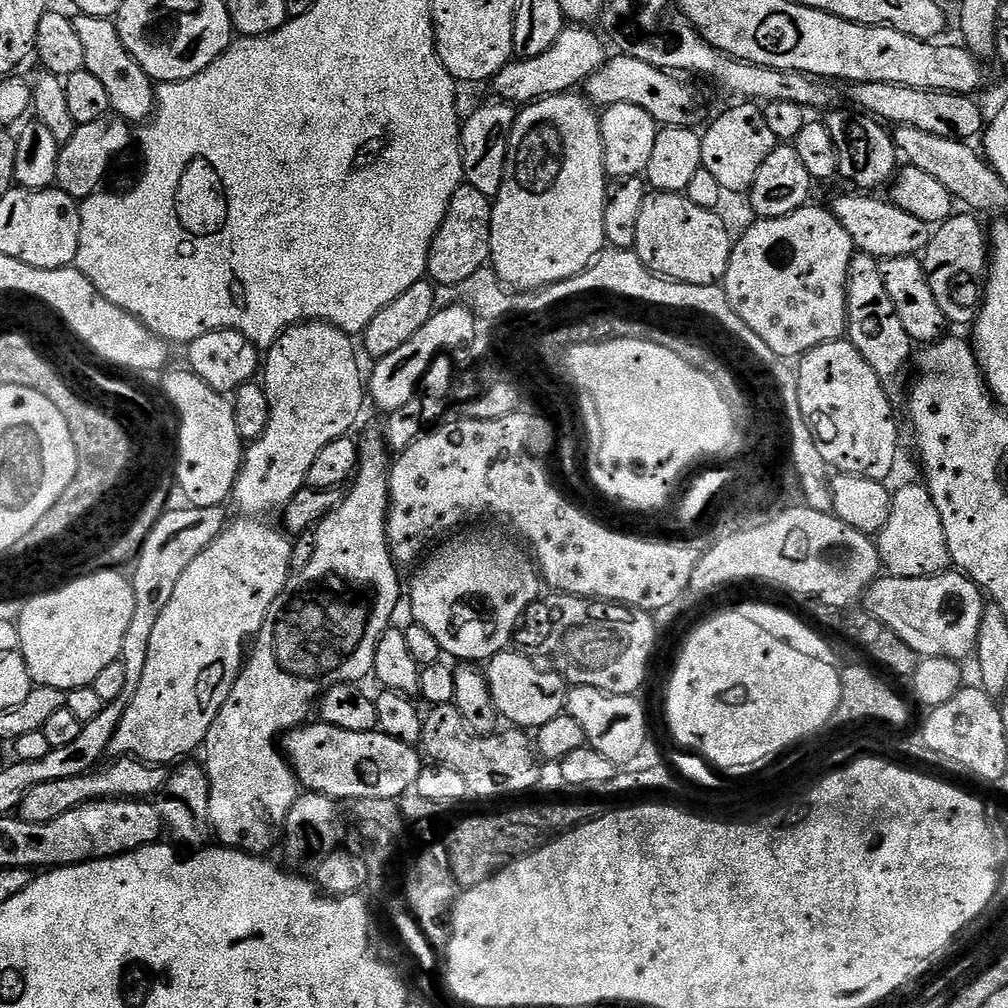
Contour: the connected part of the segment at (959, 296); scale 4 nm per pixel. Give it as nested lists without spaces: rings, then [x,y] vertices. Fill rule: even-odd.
[[[970,212],[961,213],[954,214],[933,231],[931,242],[922,253],[930,290],[942,314],[946,314],[949,323],[953,325],[969,325],[975,321],[982,302],[982,279],[987,273],[987,259],[990,255],[987,231],[979,222],[981,219]]]

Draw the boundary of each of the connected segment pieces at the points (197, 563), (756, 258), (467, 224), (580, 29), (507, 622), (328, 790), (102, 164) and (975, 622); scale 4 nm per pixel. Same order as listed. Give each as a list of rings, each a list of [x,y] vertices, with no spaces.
[[[310,320],[287,328],[267,349],[262,360],[262,387],[268,403],[268,425],[260,439],[251,441],[243,449],[230,497],[231,503],[236,503],[237,510],[244,516],[226,523],[218,536],[178,577],[170,600],[164,605],[154,625],[142,680],[130,696],[125,713],[109,742],[107,751],[113,757],[172,766],[191,757],[188,755],[203,745],[246,659],[246,645],[259,632],[274,598],[282,591],[290,575],[288,567],[292,564],[293,541],[286,538],[279,527],[271,528],[252,516],[272,512],[275,508],[280,510],[288,505],[305,487],[310,466],[314,458],[318,458],[318,450],[349,435],[360,416],[360,407],[364,402],[366,404],[366,384],[362,378],[360,381],[356,352],[348,340],[351,340],[349,333],[343,332],[341,328],[323,324],[321,320]]]
[[[805,206],[782,218],[753,219],[753,224],[733,243],[730,266],[722,287],[734,314],[781,358],[799,358],[831,340],[839,340],[848,331],[848,271],[854,255],[850,234],[827,207]]]
[[[463,183],[454,190],[454,198],[450,198],[450,206],[446,210],[446,218],[442,226],[434,234],[432,245],[428,251],[427,279],[433,285],[455,288],[457,284],[466,282],[470,274],[489,263],[488,243],[490,242],[490,222],[492,221],[492,200],[482,194],[482,190],[474,190],[474,186]]]
[[[588,26],[565,27],[564,33],[557,38],[554,46],[550,46],[550,50],[529,60],[513,59],[495,76],[490,87],[500,95],[497,97],[501,101],[513,106],[531,104],[541,96],[556,96],[559,92],[579,89],[590,74],[603,66],[606,59],[605,41],[600,41],[590,29]]]
[[[480,532],[459,536],[445,539],[439,545],[441,548],[415,569],[417,572],[412,576],[412,585],[406,588],[406,604],[412,607],[411,619],[430,630],[431,637],[438,642],[445,657],[453,656],[448,658],[456,662],[487,662],[513,643],[518,625],[541,595],[542,581],[529,553],[519,543],[503,544]]]
[[[308,722],[301,727],[293,728],[282,740],[282,751],[301,789],[316,792],[319,796],[329,796],[337,802],[343,802],[343,800],[355,802],[362,799],[396,802],[415,785],[422,767],[421,753],[405,740],[399,740],[396,736],[379,730],[359,732],[342,730],[338,726],[330,726],[323,722],[312,723]]]
[[[109,114],[97,118],[94,122],[79,125],[70,138],[70,142],[61,144],[55,187],[70,194],[77,202],[83,202],[101,187],[104,175],[112,164],[112,159],[128,144],[129,121],[121,116]]]
[[[959,570],[916,579],[884,574],[872,581],[862,597],[863,611],[894,630],[919,657],[941,656],[957,662],[976,651],[985,603],[985,593]]]

